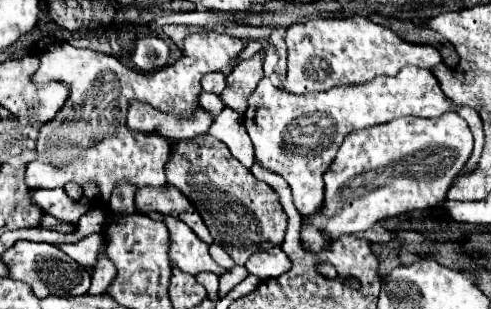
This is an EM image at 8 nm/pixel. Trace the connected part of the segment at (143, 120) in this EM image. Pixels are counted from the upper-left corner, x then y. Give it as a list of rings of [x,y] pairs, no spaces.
[[[132,99],[128,103],[128,115],[126,115],[126,125],[130,129],[142,131],[142,133],[156,133],[156,135],[162,135],[164,139],[174,139],[174,141],[190,139],[206,133],[212,121],[214,121],[214,115],[204,111],[200,103],[196,105],[192,117],[176,117],[176,115],[160,113],[158,109],[150,107],[150,103]]]

